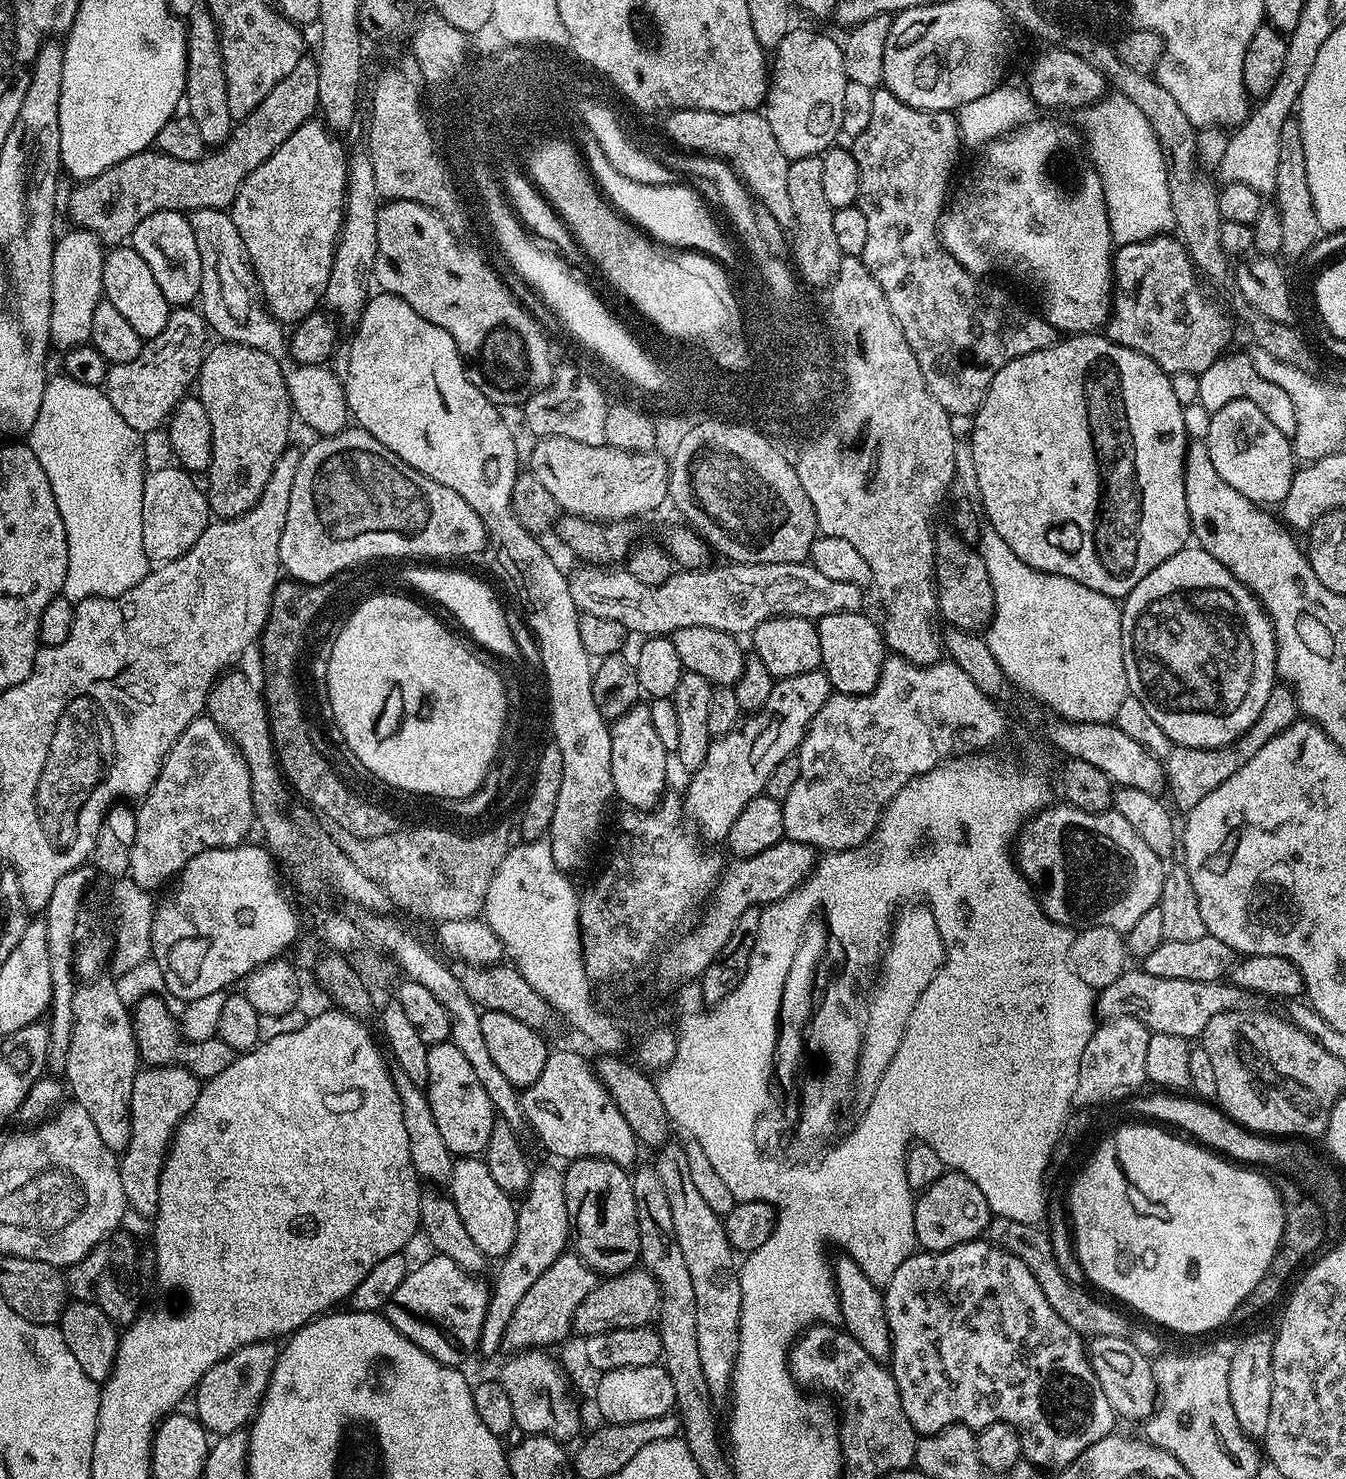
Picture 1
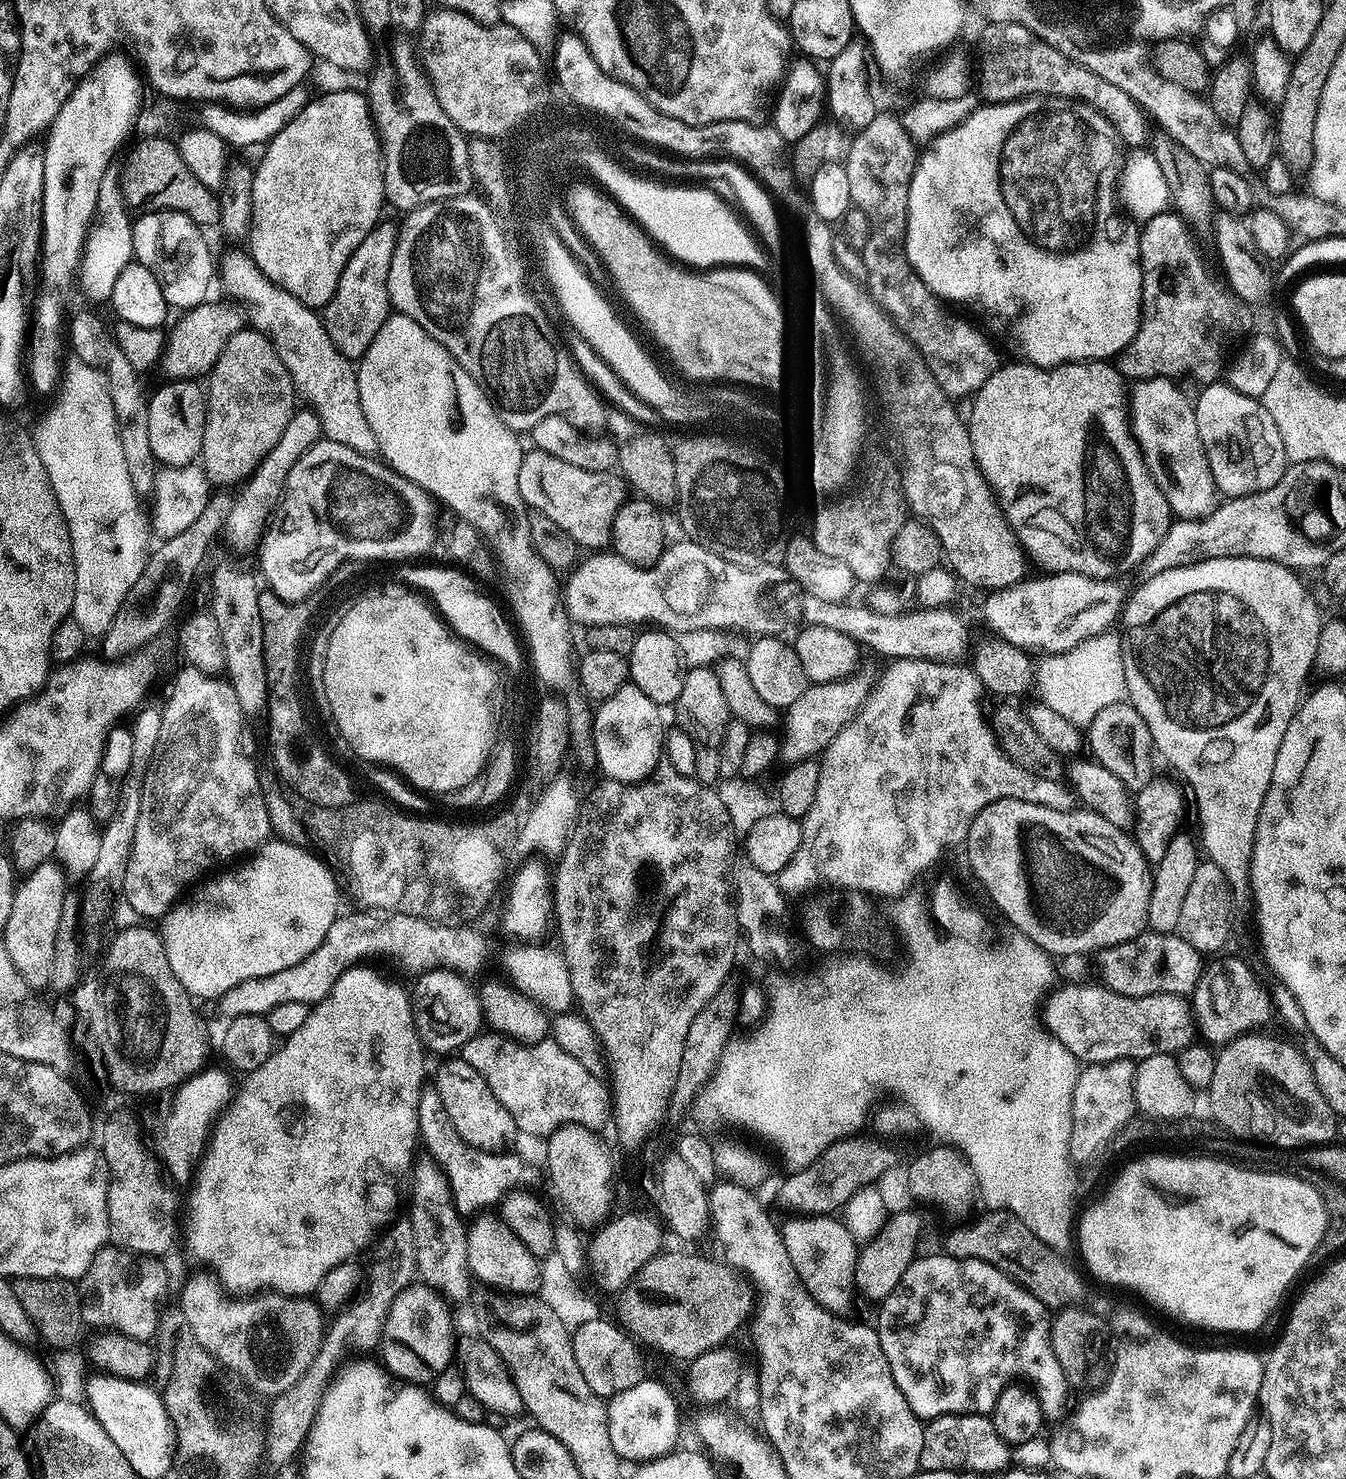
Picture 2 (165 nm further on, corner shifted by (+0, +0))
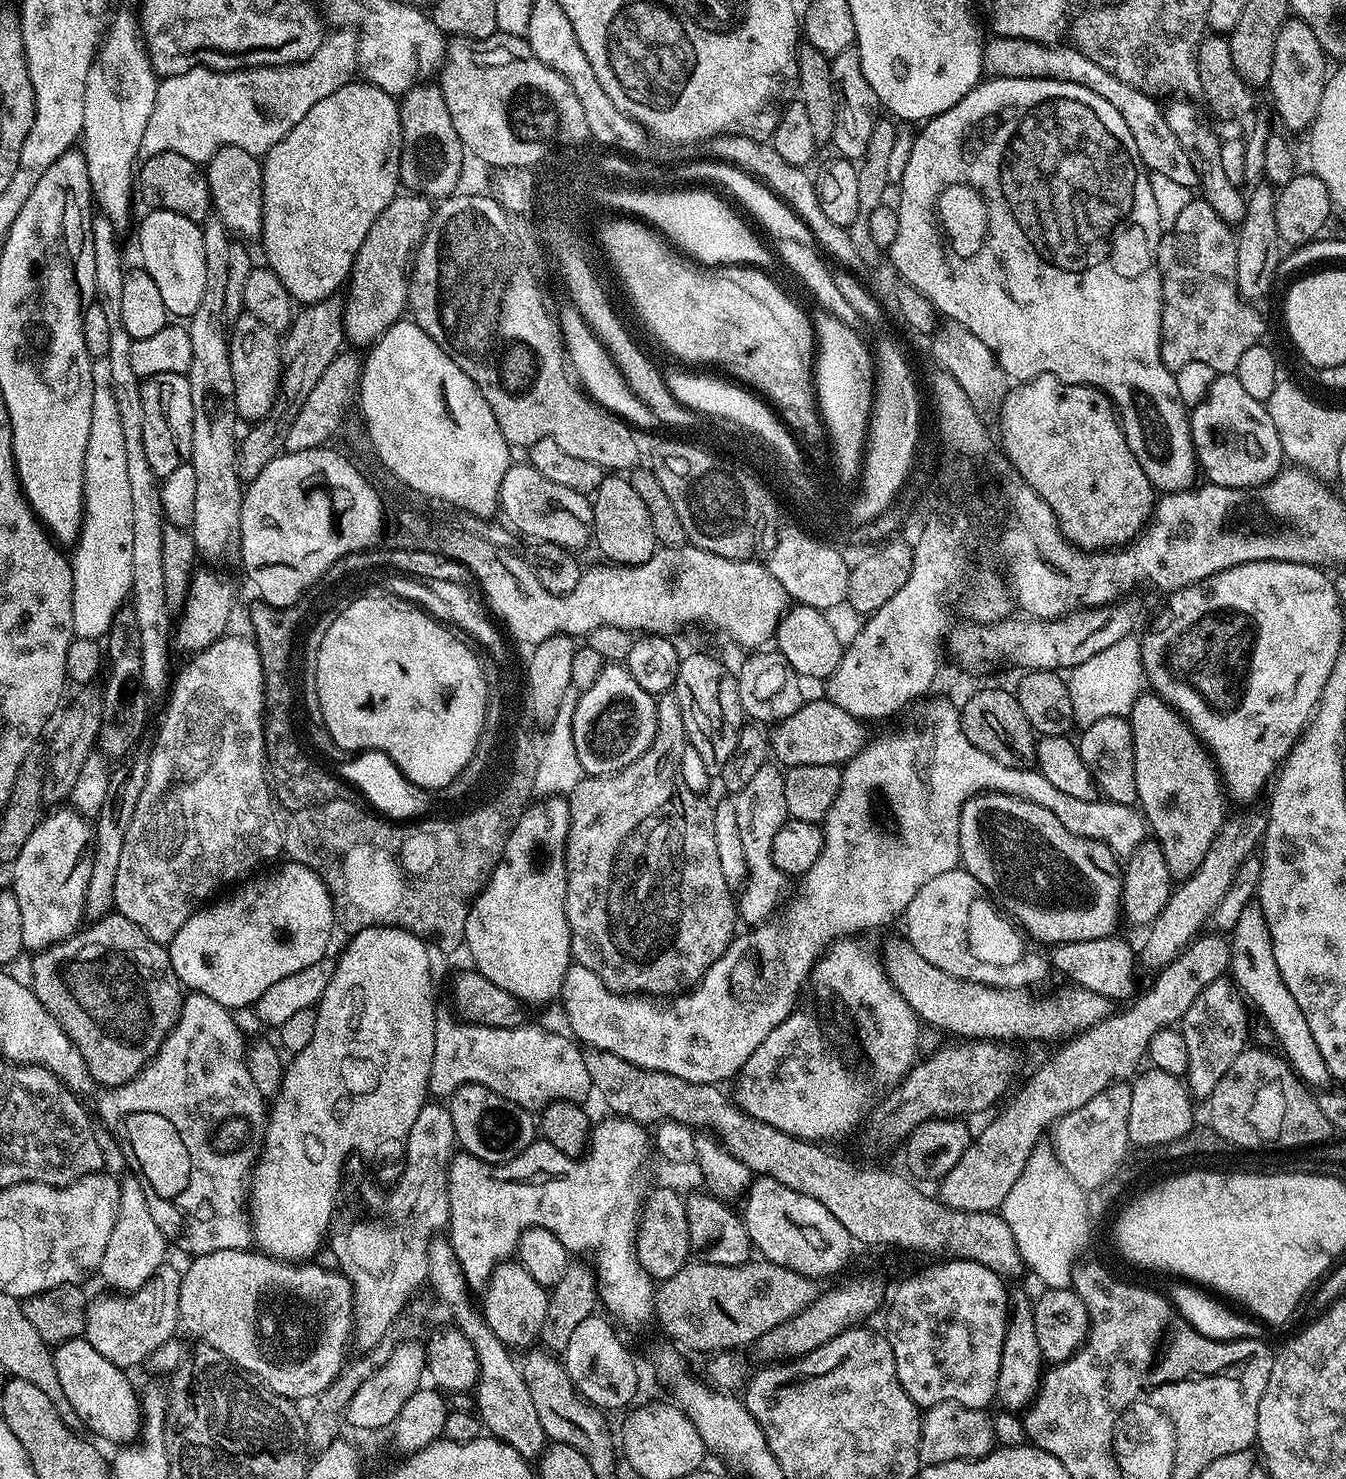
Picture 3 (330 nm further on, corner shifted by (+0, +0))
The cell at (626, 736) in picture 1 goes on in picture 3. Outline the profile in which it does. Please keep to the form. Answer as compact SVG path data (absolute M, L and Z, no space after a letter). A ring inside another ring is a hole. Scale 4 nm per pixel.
M605 663L602 674L598 674L594 686L581 691L580 701L574 712L573 742L578 762L581 763L581 770L589 776L608 776L611 772L622 770L645 752L655 733L656 697L642 690L638 682L634 682L634 678L623 663Z

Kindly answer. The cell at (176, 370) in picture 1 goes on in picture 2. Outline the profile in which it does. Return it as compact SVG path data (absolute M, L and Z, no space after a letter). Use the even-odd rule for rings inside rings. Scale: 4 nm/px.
M207 300L189 308L179 315L181 317L172 330L167 331L164 352L161 353L158 363L159 371L164 371L167 379L195 379L211 371L224 349L225 342L244 326L243 313L237 307L223 303Z

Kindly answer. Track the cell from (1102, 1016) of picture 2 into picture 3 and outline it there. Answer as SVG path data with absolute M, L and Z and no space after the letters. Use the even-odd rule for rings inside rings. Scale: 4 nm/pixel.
M908 939L888 940L882 948L884 971L892 979L892 985L906 998L908 1005L916 1011L917 1016L925 1025L933 1024L936 1028L942 1028L946 1032L953 1032L956 1038L977 1038L980 1040L995 1040L997 1042L1016 1040L1056 1040L1063 1041L1071 1038L1078 1032L1084 1032L1087 1028L1093 1028L1098 1022L1102 1022L1110 1015L1110 1001L1104 996L1094 994L1085 988L1064 986L1061 992L1053 996L1044 996L1039 1000L1031 996L1031 991L1020 989L998 989L986 985L975 984L962 978L952 977L945 970L931 965L914 950Z

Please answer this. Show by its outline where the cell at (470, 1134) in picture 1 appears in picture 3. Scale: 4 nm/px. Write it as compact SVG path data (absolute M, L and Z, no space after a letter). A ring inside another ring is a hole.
M464 1084L447 1097L446 1107L454 1122L457 1145L487 1164L510 1162L538 1139L538 1120L529 1109L502 1099L481 1084Z

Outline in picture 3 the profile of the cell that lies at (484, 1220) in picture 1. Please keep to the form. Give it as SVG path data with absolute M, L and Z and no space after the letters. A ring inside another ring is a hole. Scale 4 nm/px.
M505 1262L492 1271L488 1287L483 1289L482 1315L490 1330L505 1347L509 1350L517 1350L516 1348L528 1350L537 1343L542 1330L542 1322L546 1318L548 1293L549 1289L538 1286L538 1282L534 1282L534 1278L526 1274L526 1270L519 1262Z

